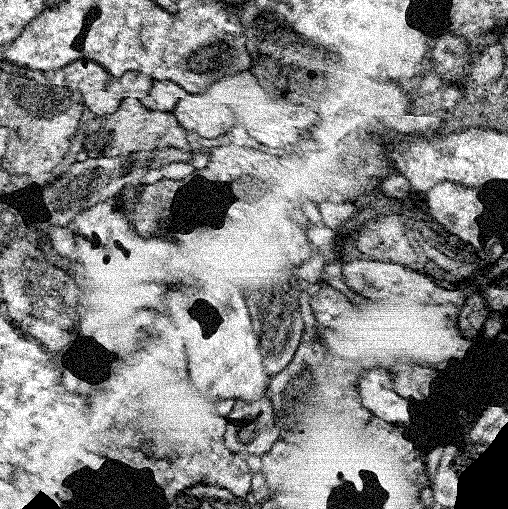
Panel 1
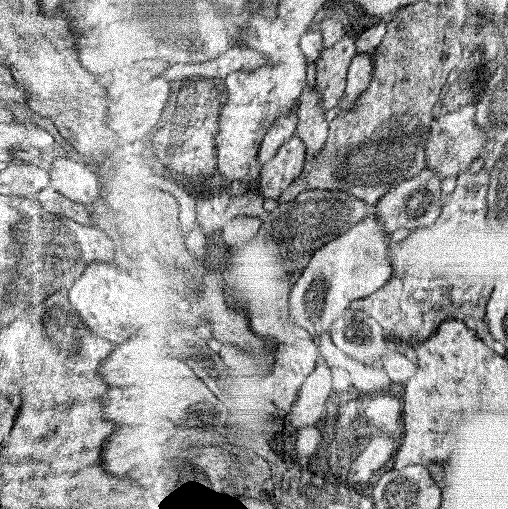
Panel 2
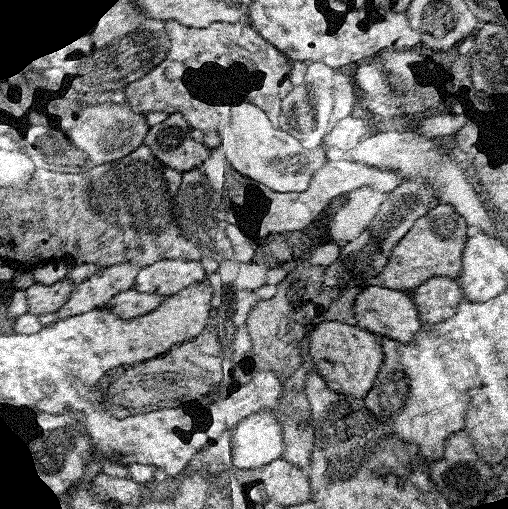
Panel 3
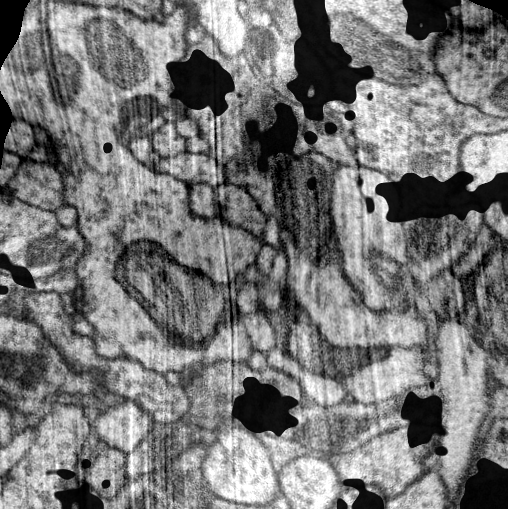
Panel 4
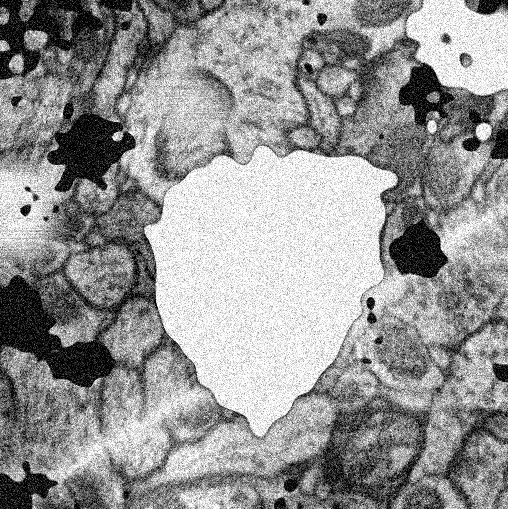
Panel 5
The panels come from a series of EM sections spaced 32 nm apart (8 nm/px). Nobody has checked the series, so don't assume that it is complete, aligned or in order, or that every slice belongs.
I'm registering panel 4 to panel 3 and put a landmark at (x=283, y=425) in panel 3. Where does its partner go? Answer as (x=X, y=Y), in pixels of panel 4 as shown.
(x=151, y=439)

